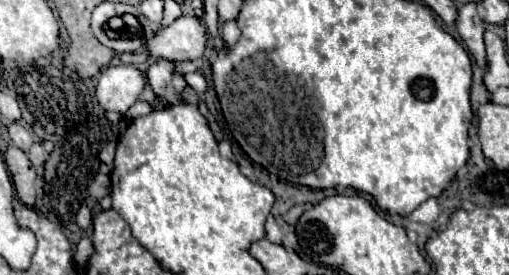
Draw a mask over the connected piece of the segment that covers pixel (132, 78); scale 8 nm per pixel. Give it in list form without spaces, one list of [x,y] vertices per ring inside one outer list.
[[[109,66],[97,82],[97,100],[105,110],[125,114],[137,96],[145,90],[147,80],[143,70],[135,66]]]

